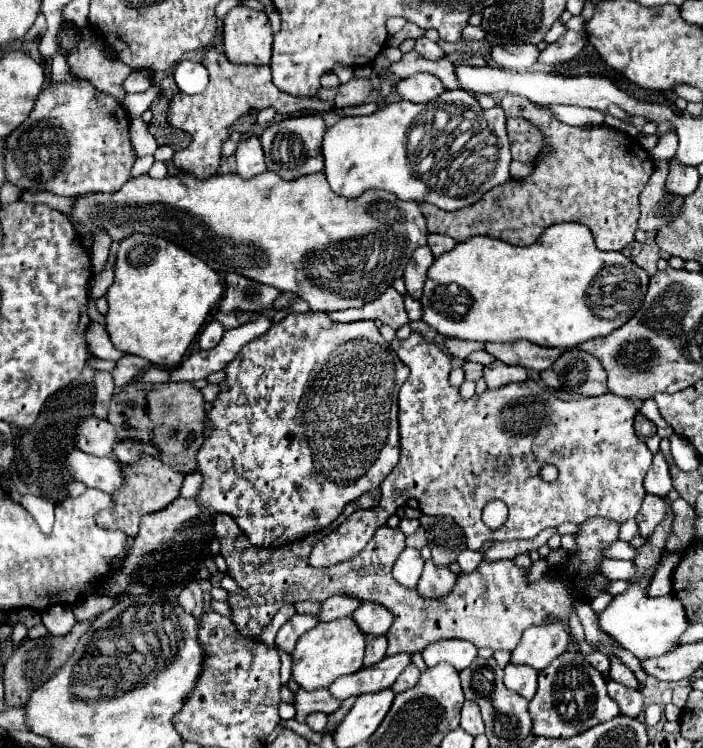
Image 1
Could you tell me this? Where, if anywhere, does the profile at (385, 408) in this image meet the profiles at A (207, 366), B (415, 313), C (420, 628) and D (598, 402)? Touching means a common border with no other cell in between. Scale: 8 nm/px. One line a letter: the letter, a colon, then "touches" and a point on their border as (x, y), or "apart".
A: touches (245, 344)
B: apart
C: touches (251, 541)
D: touches (398, 409)

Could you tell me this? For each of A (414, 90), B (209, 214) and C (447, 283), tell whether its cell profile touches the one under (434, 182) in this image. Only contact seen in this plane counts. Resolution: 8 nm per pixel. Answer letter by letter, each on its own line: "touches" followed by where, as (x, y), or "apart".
A: touches (423, 102)
B: touches (366, 190)
C: apart

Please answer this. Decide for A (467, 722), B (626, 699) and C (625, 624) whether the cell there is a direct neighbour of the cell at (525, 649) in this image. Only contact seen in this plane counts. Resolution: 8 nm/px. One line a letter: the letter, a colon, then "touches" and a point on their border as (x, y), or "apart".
A: apart
B: apart
C: apart

